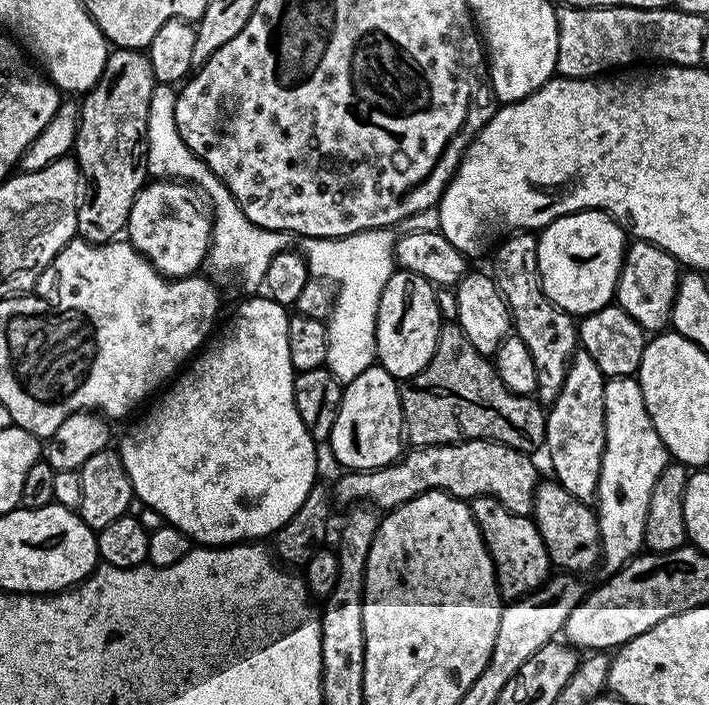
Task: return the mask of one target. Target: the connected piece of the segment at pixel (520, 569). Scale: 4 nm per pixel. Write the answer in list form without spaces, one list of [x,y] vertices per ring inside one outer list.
[[[476,496],[470,500],[470,507],[492,559],[496,587],[500,589],[501,597],[511,602],[542,587],[550,576],[550,561],[548,548],[542,542],[542,534],[536,529],[535,520],[506,510],[506,506],[499,504],[493,496]]]

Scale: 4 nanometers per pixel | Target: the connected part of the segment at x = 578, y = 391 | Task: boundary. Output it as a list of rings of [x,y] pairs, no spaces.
[[[582,350],[572,355],[566,370],[566,380],[558,398],[547,409],[544,448],[552,463],[554,480],[574,498],[585,502],[596,499],[598,474],[604,453],[604,381],[602,370],[594,363],[594,358]]]

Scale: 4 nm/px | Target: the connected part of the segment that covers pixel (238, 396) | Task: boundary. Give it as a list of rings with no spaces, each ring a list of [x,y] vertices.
[[[252,294],[236,308],[236,316],[228,320],[224,329],[221,327],[216,335],[207,341],[206,347],[192,357],[190,363],[151,401],[152,409],[121,438],[118,451],[126,466],[126,474],[132,483],[135,499],[145,508],[158,510],[162,518],[182,530],[200,546],[223,546],[241,542],[260,542],[268,536],[275,537],[276,531],[294,514],[298,514],[298,506],[306,502],[310,490],[318,482],[316,476],[317,441],[306,430],[302,422],[302,414],[298,414],[298,406],[294,406],[294,382],[297,371],[290,362],[290,338],[288,337],[289,309],[283,304],[274,302],[267,294]]]

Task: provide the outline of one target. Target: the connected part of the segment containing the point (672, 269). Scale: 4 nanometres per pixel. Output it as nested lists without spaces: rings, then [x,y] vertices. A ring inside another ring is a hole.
[[[633,239],[624,254],[624,268],[616,283],[615,303],[619,304],[622,310],[626,310],[626,314],[630,314],[630,318],[634,318],[634,322],[638,322],[638,326],[642,326],[645,333],[659,334],[669,327],[672,319],[672,303],[681,275],[681,265],[677,264],[669,252],[645,240]]]

